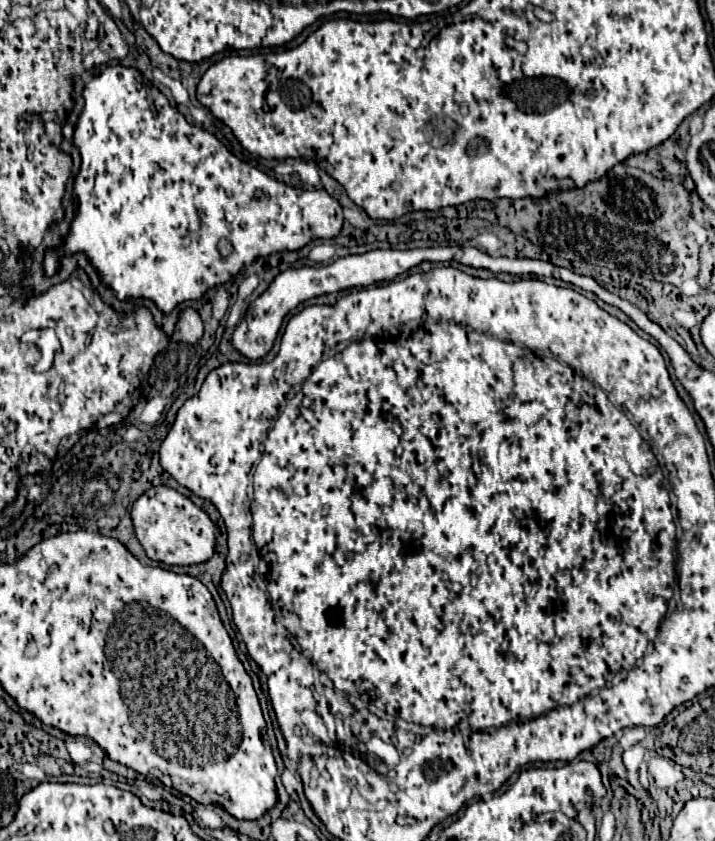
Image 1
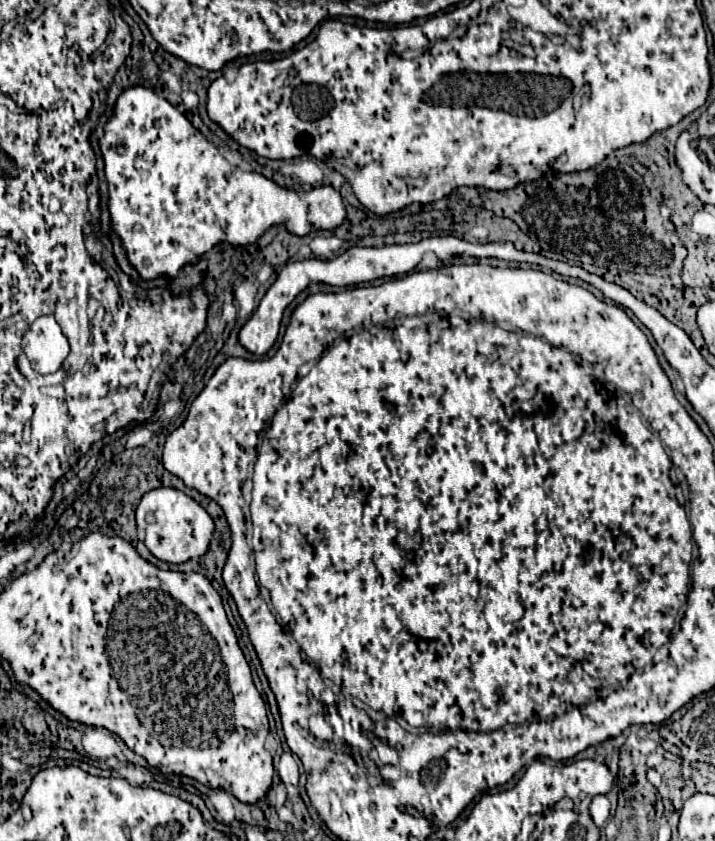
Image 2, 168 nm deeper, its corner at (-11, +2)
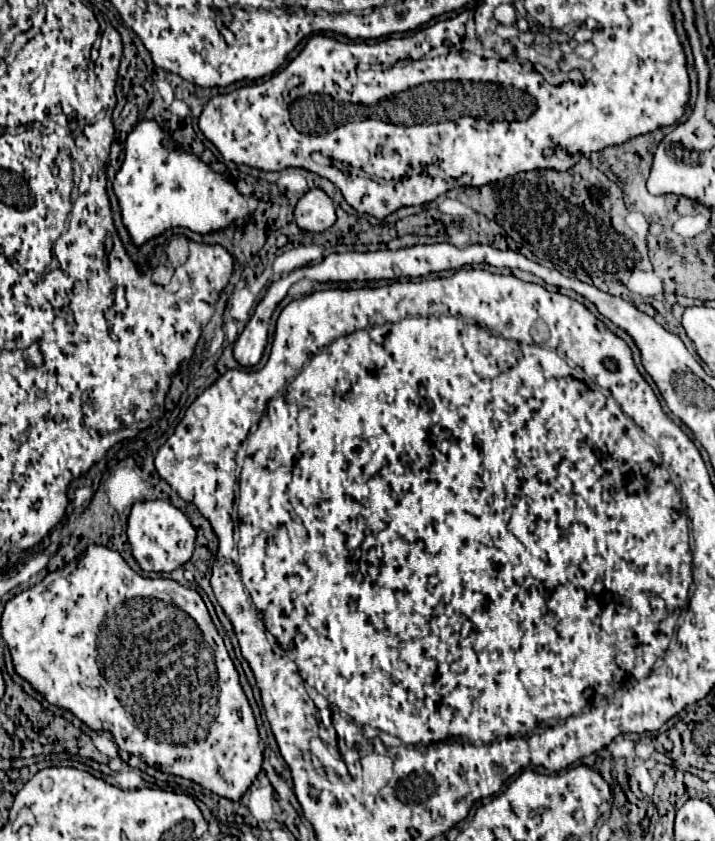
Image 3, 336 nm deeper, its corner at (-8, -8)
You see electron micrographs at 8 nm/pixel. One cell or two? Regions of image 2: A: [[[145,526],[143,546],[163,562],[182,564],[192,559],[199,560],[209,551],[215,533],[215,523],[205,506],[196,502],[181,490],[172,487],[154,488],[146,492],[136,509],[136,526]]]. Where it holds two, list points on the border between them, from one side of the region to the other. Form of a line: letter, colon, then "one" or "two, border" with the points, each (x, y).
A: one

